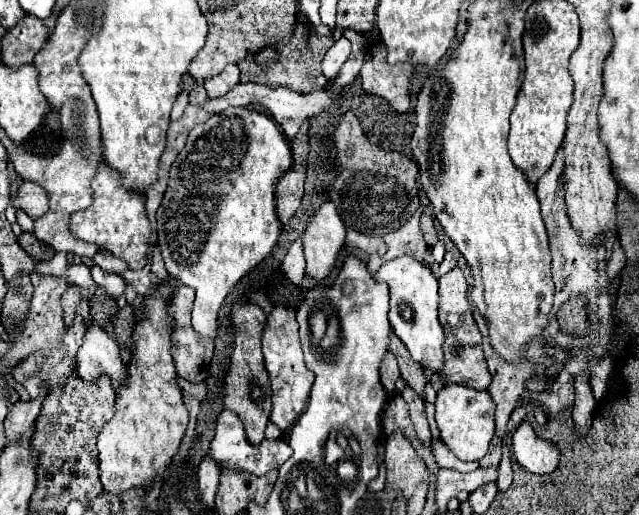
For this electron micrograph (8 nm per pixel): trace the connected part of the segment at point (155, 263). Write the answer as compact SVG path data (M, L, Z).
M158 246L152 248L152 272L154 272L160 280L166 280L166 278L168 278L168 272L166 272L166 268L164 268L164 260L162 260L162 256L160 256Z

